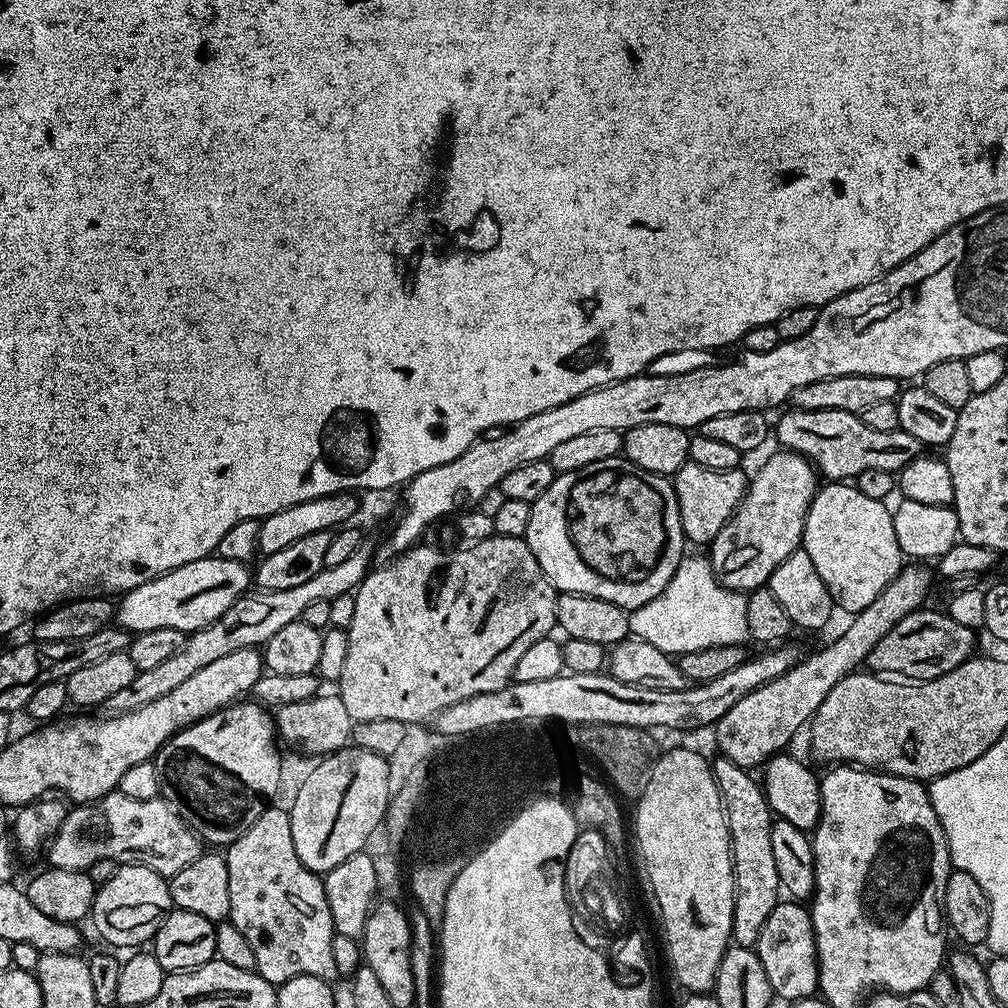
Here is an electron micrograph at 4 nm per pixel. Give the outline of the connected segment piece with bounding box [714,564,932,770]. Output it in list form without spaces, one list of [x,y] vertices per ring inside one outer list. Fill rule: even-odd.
[[[909,565],[900,570],[891,584],[865,610],[851,617],[852,622],[831,644],[809,657],[803,657],[786,674],[752,691],[731,707],[714,726],[719,753],[736,765],[752,770],[783,751],[798,730],[815,716],[830,690],[867,661],[870,650],[879,639],[884,638],[906,615],[923,607],[932,576],[922,569],[925,567]]]

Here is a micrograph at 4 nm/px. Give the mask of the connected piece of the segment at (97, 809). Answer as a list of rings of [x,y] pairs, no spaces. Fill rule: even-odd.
[[[118,790],[108,792],[101,800],[73,807],[67,818],[60,823],[59,830],[46,848],[47,863],[54,868],[83,872],[99,860],[108,859],[118,865],[141,864],[165,878],[178,874],[178,870],[182,870],[182,866],[190,866],[190,862],[194,862],[194,858],[198,858],[201,851],[201,837],[185,824],[179,811],[173,808],[167,800],[163,798],[154,800],[126,798],[126,794],[122,794]]]

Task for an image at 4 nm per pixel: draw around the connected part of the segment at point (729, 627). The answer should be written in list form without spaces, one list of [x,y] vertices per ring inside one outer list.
[[[689,555],[680,563],[676,579],[646,606],[631,609],[628,627],[631,635],[645,640],[658,650],[669,654],[702,651],[710,647],[743,645],[749,639],[746,626],[747,595],[724,588],[712,573],[707,559]]]

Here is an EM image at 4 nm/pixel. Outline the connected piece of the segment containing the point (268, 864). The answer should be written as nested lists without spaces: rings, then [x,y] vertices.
[[[273,806],[265,807],[264,812],[233,842],[227,845],[224,856],[230,870],[230,914],[228,920],[246,937],[254,950],[256,971],[262,979],[273,986],[279,986],[295,976],[313,976],[329,982],[337,979],[334,954],[330,954],[333,930],[330,906],[326,906],[326,890],[323,879],[311,872],[298,858],[294,850],[294,834],[290,834],[290,815]]]

